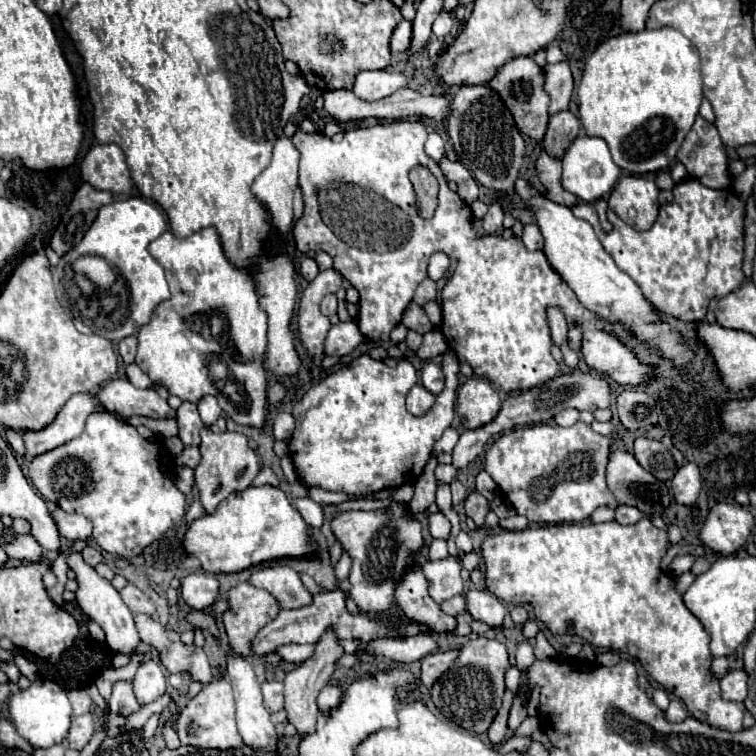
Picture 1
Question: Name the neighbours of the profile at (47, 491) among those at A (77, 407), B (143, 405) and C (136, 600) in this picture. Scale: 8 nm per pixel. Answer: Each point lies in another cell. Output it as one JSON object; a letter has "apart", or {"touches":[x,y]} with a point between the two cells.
{"A":{"touches":[70,438]},"B":{"touches":[115,415]},"C":"apart"}

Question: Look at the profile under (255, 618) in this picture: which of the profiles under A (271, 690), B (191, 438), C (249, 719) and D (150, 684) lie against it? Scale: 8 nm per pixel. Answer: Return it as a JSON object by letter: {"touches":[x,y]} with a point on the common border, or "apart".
{"A":"apart","B":"apart","C":{"touches":[242,655]},"D":"apart"}

